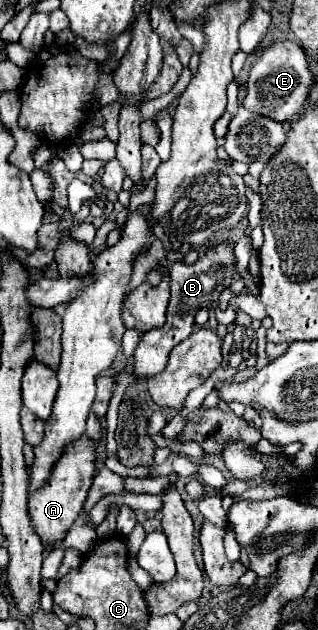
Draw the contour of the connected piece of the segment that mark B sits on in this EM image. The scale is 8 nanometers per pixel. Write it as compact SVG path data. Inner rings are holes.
M230 242L216 244L202 256L196 264L182 264L182 262L162 262L170 270L170 286L172 286L172 298L168 304L168 316L166 324L162 328L150 330L142 336L136 352L134 352L134 372L136 376L152 376L160 374L168 362L170 350L180 344L184 338L188 338L194 330L194 316L200 308L210 306L212 300L218 300L222 294L222 288L228 288L234 282L234 246Z

